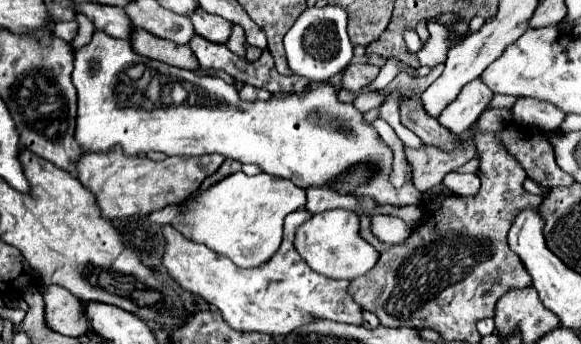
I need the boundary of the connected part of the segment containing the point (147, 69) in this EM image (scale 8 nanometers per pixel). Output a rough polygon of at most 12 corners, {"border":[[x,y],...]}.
{"border":[[95,31],[75,53],[85,153],[221,153],[303,189],[421,203],[331,85],[241,101]]}

